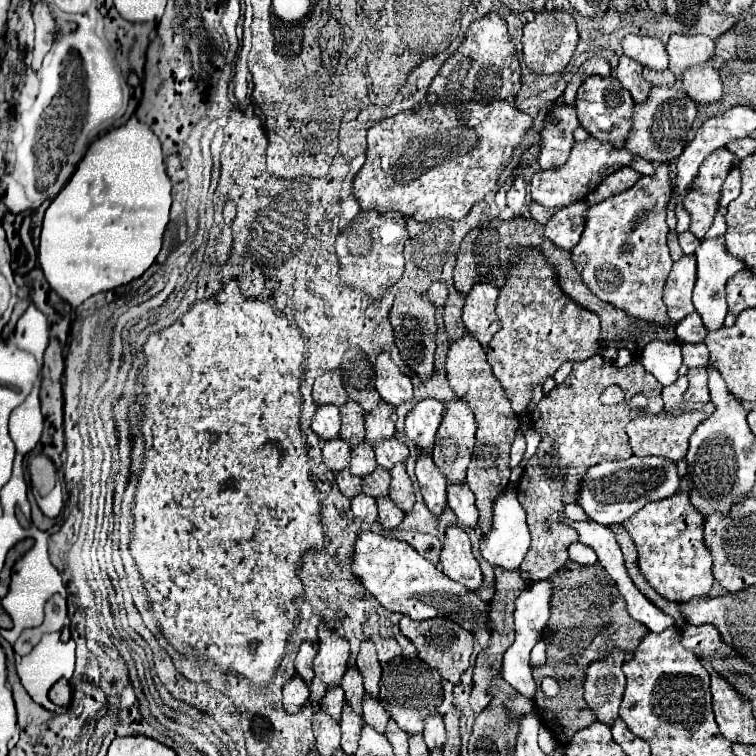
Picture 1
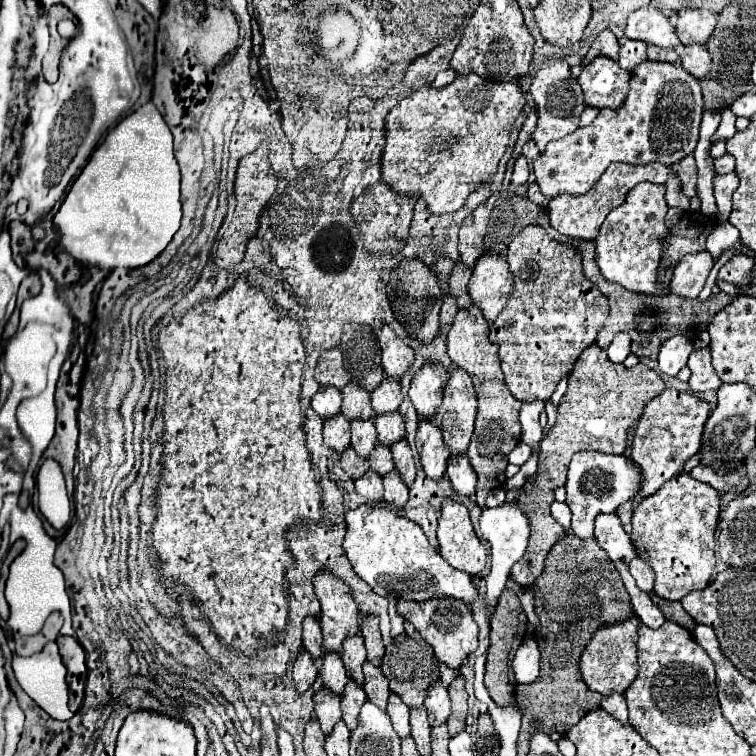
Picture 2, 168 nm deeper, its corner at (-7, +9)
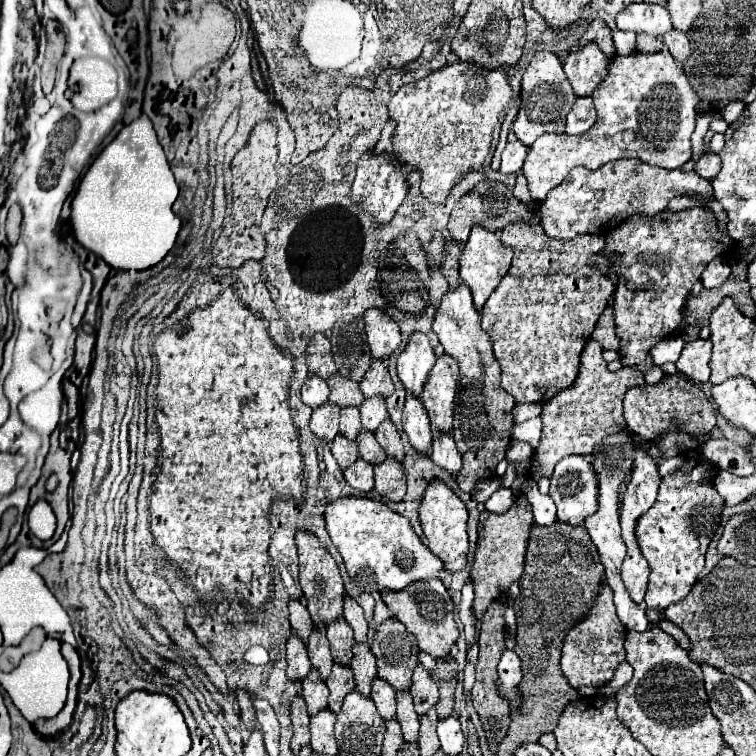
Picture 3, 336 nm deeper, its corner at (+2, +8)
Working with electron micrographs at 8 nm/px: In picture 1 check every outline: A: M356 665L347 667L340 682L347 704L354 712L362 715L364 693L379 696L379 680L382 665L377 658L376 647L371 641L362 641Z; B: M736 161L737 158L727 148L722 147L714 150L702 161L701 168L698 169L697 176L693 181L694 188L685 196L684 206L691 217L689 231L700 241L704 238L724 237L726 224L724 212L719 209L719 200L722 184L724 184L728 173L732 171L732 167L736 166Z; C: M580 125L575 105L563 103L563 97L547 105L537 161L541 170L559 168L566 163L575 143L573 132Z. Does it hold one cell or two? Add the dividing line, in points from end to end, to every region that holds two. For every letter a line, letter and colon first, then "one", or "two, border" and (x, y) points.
A: two, border (356, 665), (360, 672), (365, 692)
B: two, border (719, 210), (715, 213), (709, 228), (705, 232), (705, 237)
C: one

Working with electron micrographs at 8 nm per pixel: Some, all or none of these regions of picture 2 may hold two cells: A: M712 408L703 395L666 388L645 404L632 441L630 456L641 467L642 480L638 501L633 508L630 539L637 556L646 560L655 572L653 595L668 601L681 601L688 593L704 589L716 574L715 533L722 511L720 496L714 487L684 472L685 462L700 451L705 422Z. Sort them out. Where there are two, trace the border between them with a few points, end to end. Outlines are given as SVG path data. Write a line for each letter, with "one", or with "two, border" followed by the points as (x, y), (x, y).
A: two, border (683, 472), (669, 478), (652, 494), (638, 499)

